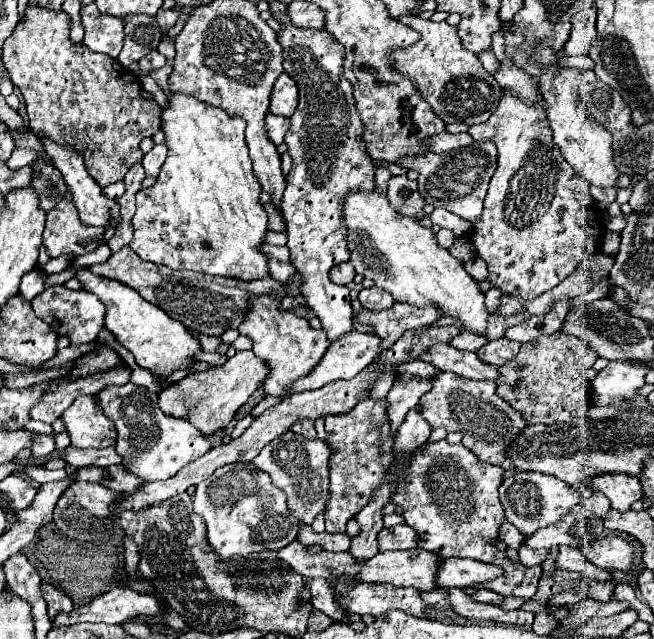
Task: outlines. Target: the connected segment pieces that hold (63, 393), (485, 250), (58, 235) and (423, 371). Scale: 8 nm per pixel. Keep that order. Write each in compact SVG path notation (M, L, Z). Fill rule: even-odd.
M119 364L111 370L101 370L85 378L63 378L43 392L41 400L29 410L31 420L53 424L63 410L67 410L73 400L81 394L97 394L109 386L123 386L131 380L131 368L127 364Z
M505 90L491 118L479 126L471 126L469 134L475 140L495 140L499 150L499 166L489 182L481 222L473 224L467 238L477 250L477 256L487 264L487 280L493 288L501 290L501 294L533 300L557 286L575 270L579 262L587 260L599 250L601 224L597 220L593 198L589 194L589 184L583 178L575 178L575 170L567 164L559 148L555 148L543 100L535 106L525 106L517 96L513 96L511 90Z
M67 190L63 200L53 210L47 212L42 243L45 244L47 254L51 258L61 254L83 256L85 252L93 252L103 244L103 232L105 228L85 226L79 220L71 192ZM79 248L87 248L87 250L79 250Z
M416 360L399 366L397 373L434 377L439 373L439 370L437 370L432 364Z

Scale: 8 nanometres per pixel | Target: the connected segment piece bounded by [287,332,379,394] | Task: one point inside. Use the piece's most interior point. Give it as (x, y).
(345, 358)

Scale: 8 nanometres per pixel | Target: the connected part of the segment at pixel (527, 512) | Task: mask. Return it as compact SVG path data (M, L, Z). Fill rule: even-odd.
M519 472L513 474L509 478L503 480L503 484L499 486L499 500L505 508L505 516L507 520L521 530L521 534L529 536L549 524L555 524L565 512L569 512L569 508L573 508L575 504L579 504L583 498L581 492L575 492L571 486L563 484L561 480L547 476L547 474L539 474L539 472Z

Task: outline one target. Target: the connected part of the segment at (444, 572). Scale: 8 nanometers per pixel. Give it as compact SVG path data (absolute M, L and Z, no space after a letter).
M447 558L439 566L435 584L443 586L443 588L451 588L451 586L467 588L471 584L493 580L499 574L503 574L501 568L493 566L493 564L475 562L469 558Z

